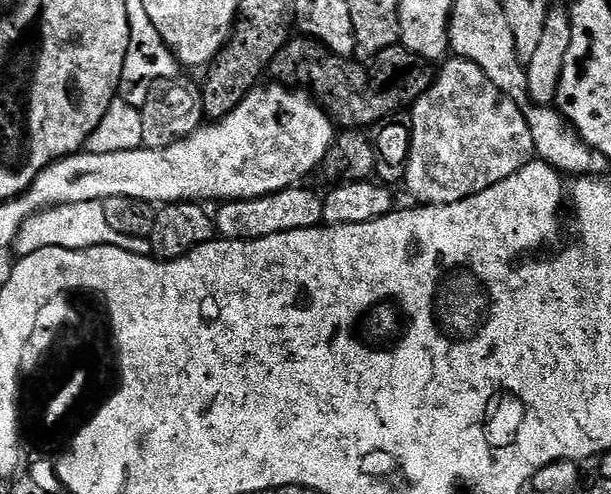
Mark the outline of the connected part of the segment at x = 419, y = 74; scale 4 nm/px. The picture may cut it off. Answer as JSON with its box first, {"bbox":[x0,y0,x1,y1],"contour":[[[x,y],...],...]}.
{"bbox":[268,38,436,130],"contour":[[[309,38],[290,39],[270,63],[268,72],[279,84],[302,86],[306,83],[314,99],[342,130],[366,130],[384,118],[399,115],[402,104],[413,106],[430,89],[436,75],[431,61],[421,60],[398,46],[386,48],[369,62],[363,62],[332,54]]]}

